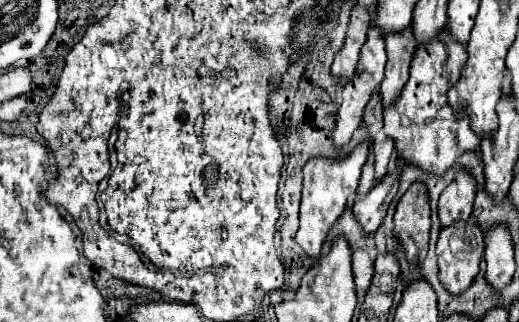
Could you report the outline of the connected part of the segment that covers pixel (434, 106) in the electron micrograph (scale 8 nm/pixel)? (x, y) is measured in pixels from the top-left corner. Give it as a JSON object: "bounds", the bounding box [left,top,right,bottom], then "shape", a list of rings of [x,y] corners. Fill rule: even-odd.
{"bounds":[385,31,481,175],"shape":[[[443,31],[431,47],[415,49],[407,83],[403,85],[399,97],[385,107],[385,133],[393,137],[397,153],[405,159],[405,163],[443,175],[461,153],[479,149],[481,139],[469,129],[467,119],[455,119],[455,109],[447,101],[447,91],[457,83],[465,59],[467,51],[463,43],[451,43]]]}

